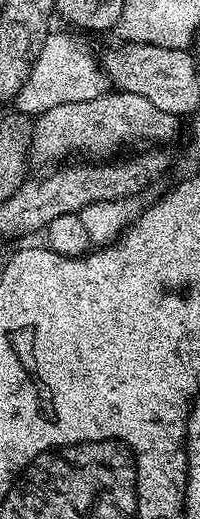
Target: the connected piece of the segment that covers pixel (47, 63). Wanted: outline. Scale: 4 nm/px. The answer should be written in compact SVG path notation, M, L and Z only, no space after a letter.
M54 30L43 41L43 49L39 49L39 57L27 77L18 95L19 103L25 107L44 109L59 105L67 99L94 99L106 94L107 76L93 55L81 43L76 43L63 32Z

